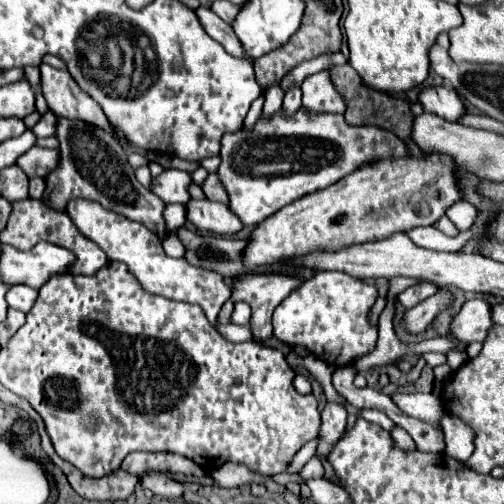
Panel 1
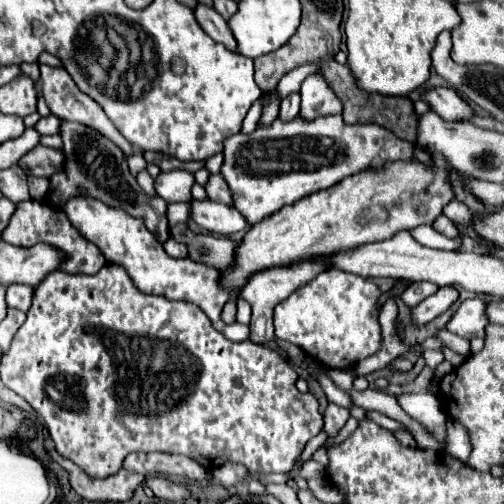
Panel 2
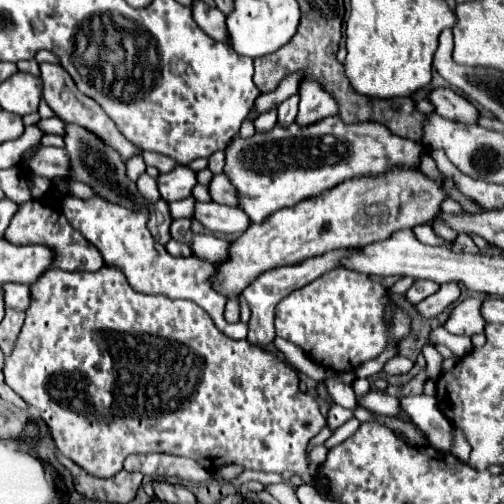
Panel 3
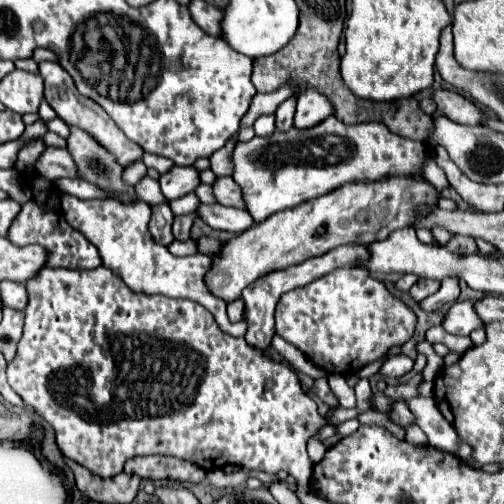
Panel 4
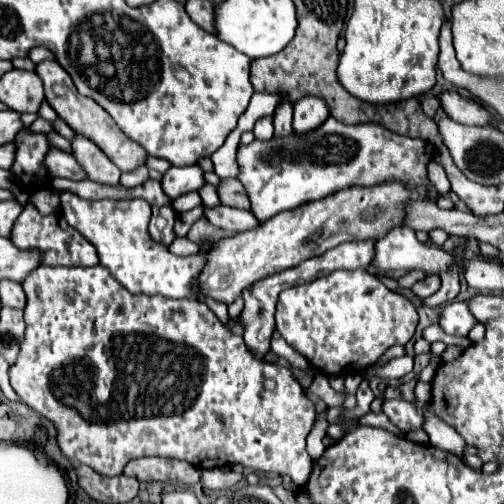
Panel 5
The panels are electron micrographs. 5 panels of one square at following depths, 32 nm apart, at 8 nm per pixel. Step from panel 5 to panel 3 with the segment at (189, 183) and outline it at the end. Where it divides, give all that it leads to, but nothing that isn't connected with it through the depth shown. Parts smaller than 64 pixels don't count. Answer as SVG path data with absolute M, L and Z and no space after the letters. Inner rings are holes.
M176 166L172 172L158 176L158 190L166 202L188 198L196 184L196 172L188 166Z

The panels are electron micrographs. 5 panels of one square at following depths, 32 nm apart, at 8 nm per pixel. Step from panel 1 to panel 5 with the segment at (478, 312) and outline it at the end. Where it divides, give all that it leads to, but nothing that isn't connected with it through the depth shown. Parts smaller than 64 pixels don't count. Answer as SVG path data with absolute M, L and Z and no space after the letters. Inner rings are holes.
M452 302L440 312L440 328L452 336L468 336L470 328L476 324L476 318L468 312L464 302Z

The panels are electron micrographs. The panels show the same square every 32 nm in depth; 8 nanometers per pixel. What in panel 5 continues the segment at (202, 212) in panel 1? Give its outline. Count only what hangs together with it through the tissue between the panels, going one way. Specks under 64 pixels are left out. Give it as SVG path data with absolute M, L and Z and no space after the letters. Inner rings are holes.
M230 206L206 208L204 214L216 228L222 228L228 232L244 232L244 230L254 230L260 226L258 218L252 212L230 208Z

